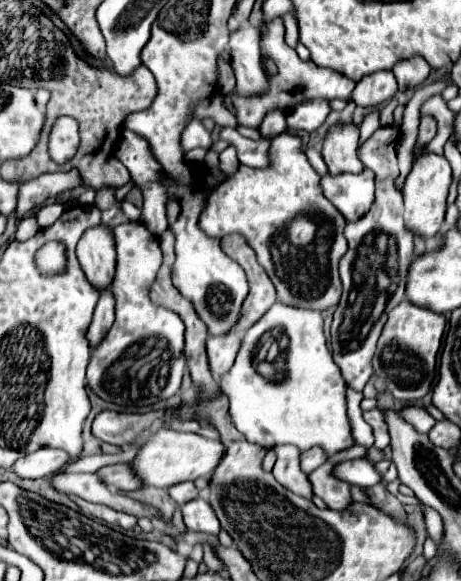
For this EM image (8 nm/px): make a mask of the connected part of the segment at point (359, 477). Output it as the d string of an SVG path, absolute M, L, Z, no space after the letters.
M355 459L355 461L337 463L333 469L333 477L339 477L339 481L357 485L361 489L377 485L381 481L381 477L377 475L377 471L369 459Z

